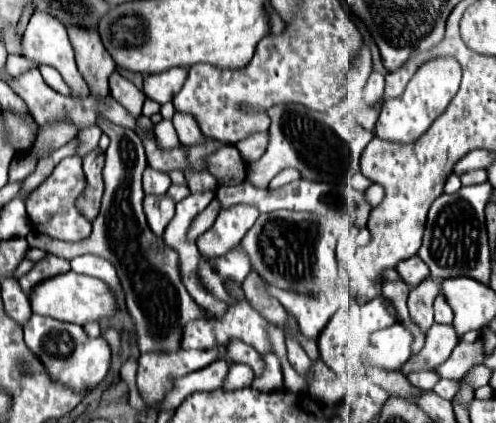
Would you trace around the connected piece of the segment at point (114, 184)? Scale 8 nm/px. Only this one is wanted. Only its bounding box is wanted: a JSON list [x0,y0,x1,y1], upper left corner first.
[27,120,207,352]

